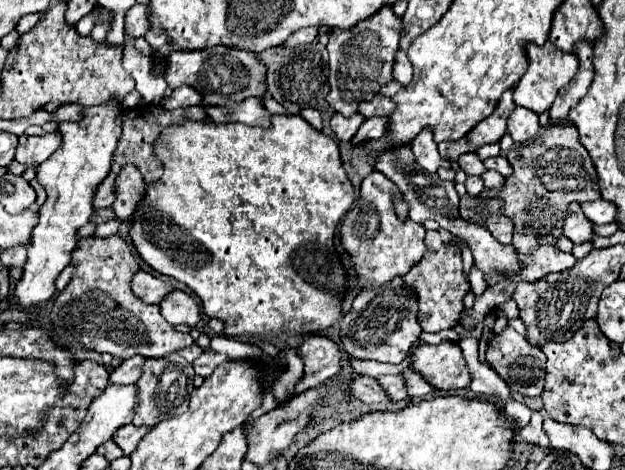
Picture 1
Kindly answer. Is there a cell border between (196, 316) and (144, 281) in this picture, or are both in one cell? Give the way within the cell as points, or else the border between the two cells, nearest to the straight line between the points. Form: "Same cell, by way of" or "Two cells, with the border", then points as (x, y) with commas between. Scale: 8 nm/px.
Two cells, with the border (159, 305), (160, 302), (163, 302), (164, 298), (166, 298), (166, 296), (170, 294), (170, 292), (173, 292), (175, 290)

